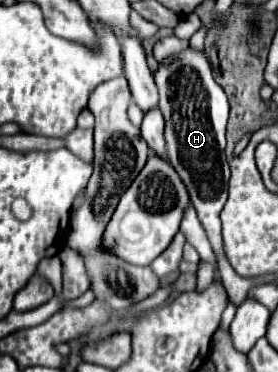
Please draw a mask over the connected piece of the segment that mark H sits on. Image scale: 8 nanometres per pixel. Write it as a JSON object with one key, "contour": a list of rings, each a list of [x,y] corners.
{"contour":[[[191,48],[175,56],[169,66],[161,64],[155,74],[155,84],[159,88],[165,116],[167,158],[187,184],[191,204],[197,210],[213,252],[217,256],[225,256],[219,214],[227,200],[229,182],[229,164],[225,158],[225,126],[229,118],[227,96],[215,82],[205,54],[193,52]]]}

